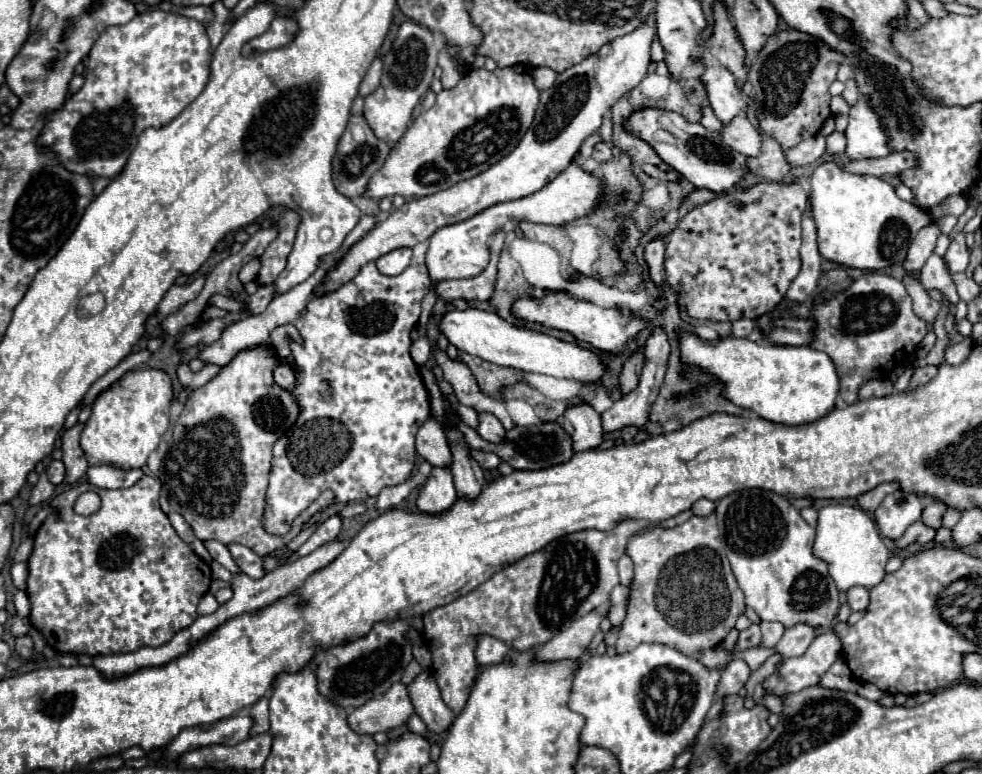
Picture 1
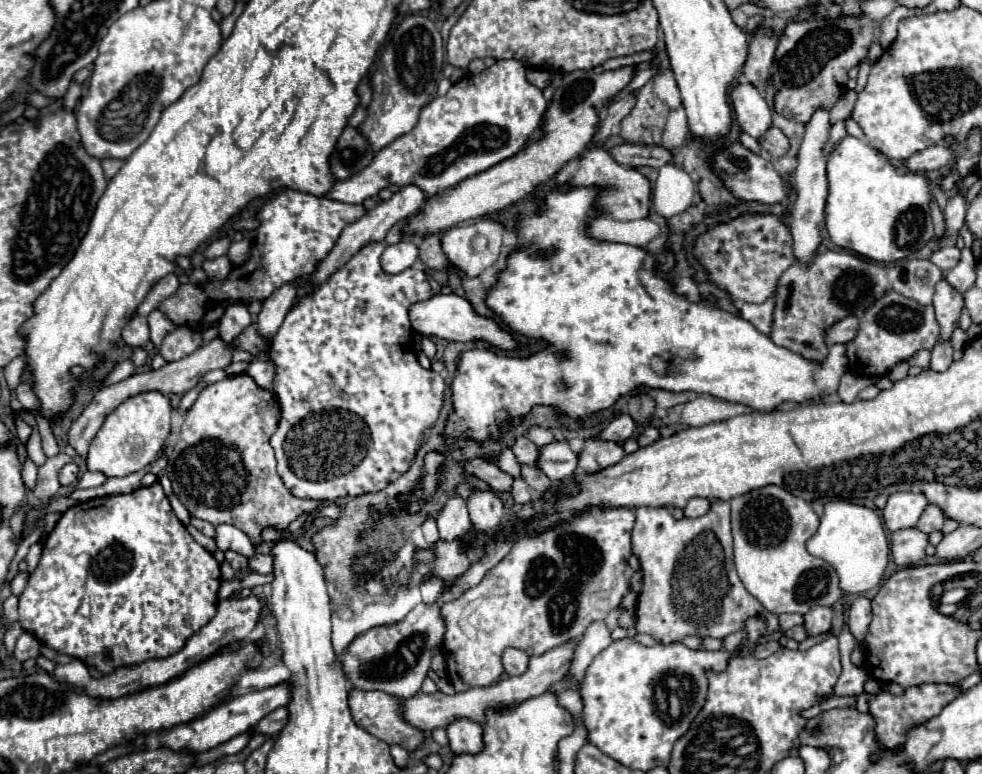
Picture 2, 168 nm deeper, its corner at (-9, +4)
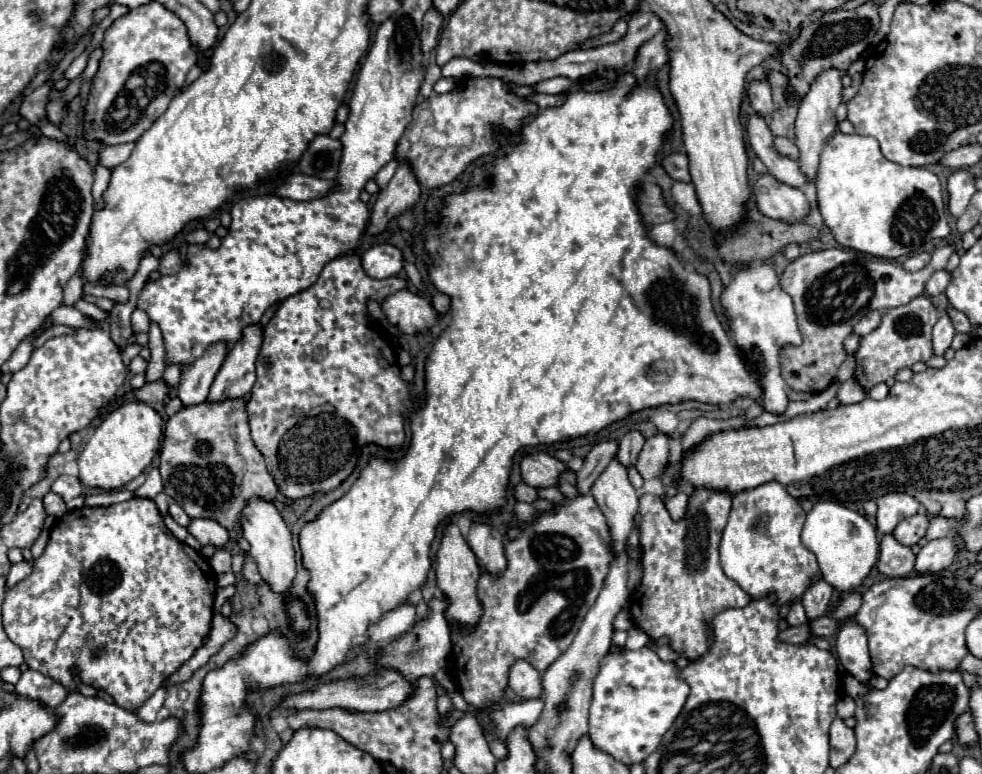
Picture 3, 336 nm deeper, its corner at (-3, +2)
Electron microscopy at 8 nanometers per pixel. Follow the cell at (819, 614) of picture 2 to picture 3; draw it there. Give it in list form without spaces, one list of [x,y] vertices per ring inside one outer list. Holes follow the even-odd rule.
[[[820,579],[816,581],[802,597],[802,605],[804,605],[804,611],[808,615],[808,619],[818,619],[818,617],[824,617],[828,613],[828,607],[830,607],[830,595],[832,595],[832,587]]]

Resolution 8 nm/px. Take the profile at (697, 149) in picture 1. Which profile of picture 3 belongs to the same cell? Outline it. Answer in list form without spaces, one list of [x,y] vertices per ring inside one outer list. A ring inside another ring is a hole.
[[[762,173],[756,177],[752,195],[758,205],[758,211],[772,219],[796,223],[808,213],[808,201],[804,191],[780,183],[770,173]]]

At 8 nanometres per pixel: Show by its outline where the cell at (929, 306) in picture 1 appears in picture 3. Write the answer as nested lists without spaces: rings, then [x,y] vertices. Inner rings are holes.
[[[824,249],[806,253],[794,259],[784,273],[778,275],[780,287],[792,297],[794,311],[798,317],[798,329],[802,333],[800,347],[782,347],[780,349],[780,373],[784,381],[794,391],[820,393],[834,379],[840,363],[846,359],[842,341],[852,333],[854,323],[870,309],[888,309],[906,305],[914,297],[924,293],[924,283],[936,271],[936,263],[924,267],[922,271],[910,273],[904,267],[882,261],[852,249]],[[862,289],[870,289],[872,297],[864,309],[850,313],[854,301]]]

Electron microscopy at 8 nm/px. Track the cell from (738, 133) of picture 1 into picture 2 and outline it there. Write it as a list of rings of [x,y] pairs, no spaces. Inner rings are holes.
[[[770,127],[770,133],[766,133],[766,141],[760,141],[760,145],[772,157],[782,157],[788,151],[790,141],[778,127]]]

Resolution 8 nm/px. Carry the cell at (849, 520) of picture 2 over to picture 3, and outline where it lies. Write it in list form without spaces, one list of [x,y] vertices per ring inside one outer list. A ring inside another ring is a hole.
[[[818,501],[812,507],[802,529],[802,543],[816,555],[824,581],[844,593],[850,593],[862,585],[878,561],[880,549],[874,525],[870,525],[864,515],[834,501]]]

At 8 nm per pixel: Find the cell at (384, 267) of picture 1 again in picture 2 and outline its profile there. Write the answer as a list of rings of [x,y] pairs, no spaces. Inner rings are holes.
[[[400,241],[384,249],[380,265],[386,273],[402,273],[404,269],[416,265],[416,259],[418,259],[418,247],[412,241]]]

